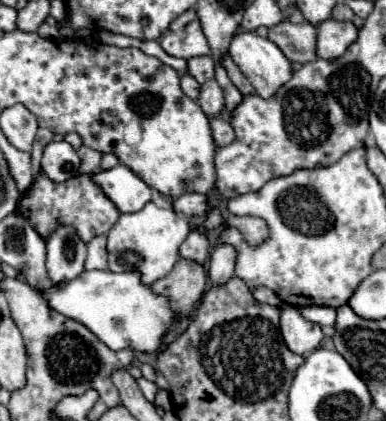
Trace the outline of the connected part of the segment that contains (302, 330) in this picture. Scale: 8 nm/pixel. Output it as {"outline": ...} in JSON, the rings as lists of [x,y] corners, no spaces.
{"outline":[[[295,306],[281,310],[281,334],[287,348],[299,356],[309,356],[309,352],[319,348],[319,342],[323,340],[319,324],[305,320]]]}

